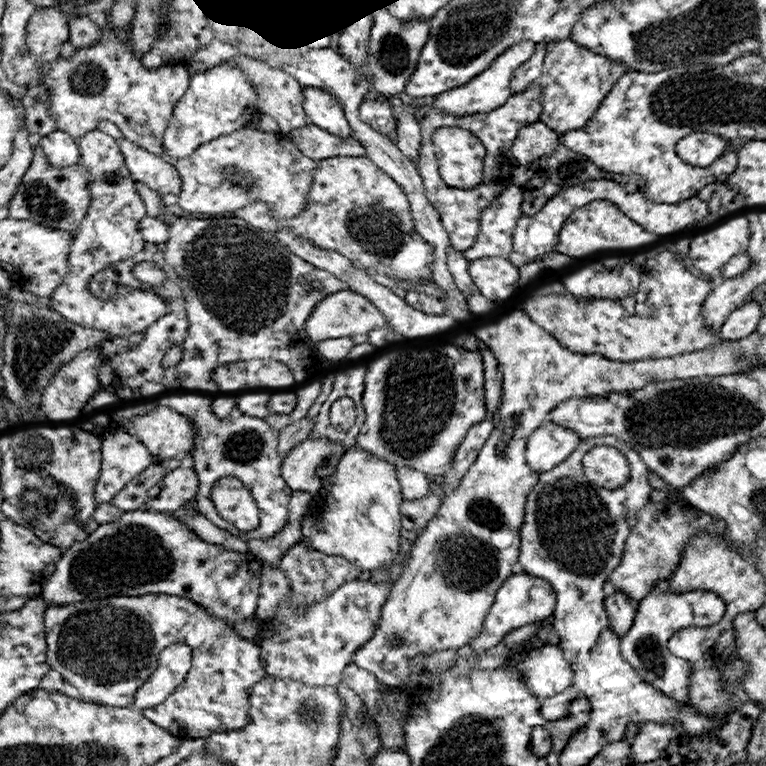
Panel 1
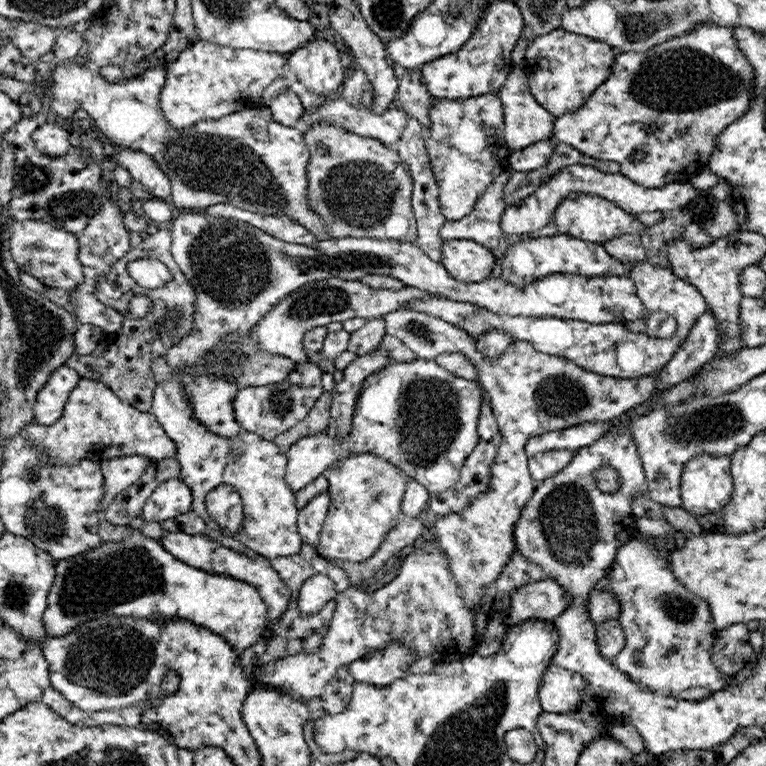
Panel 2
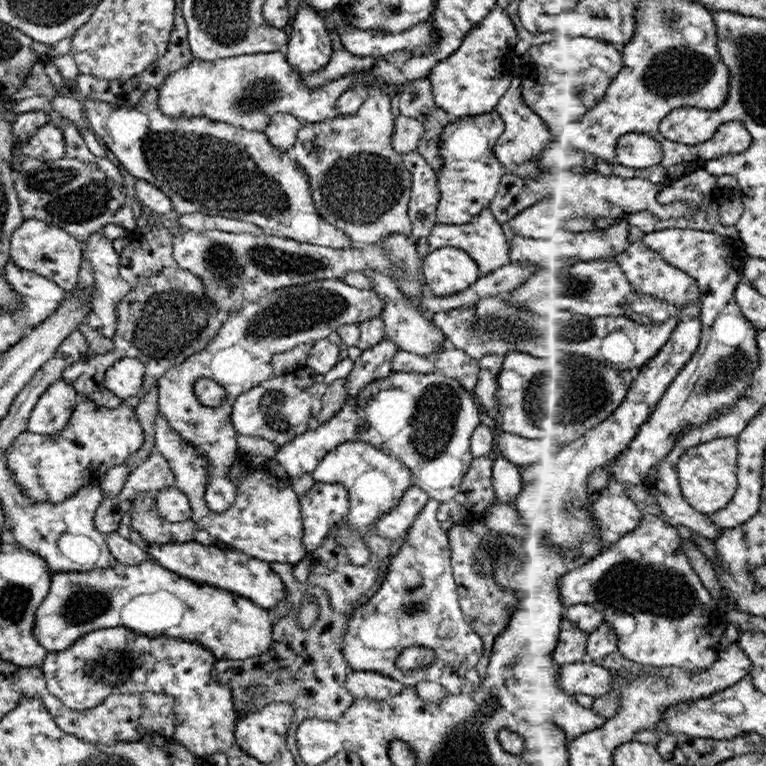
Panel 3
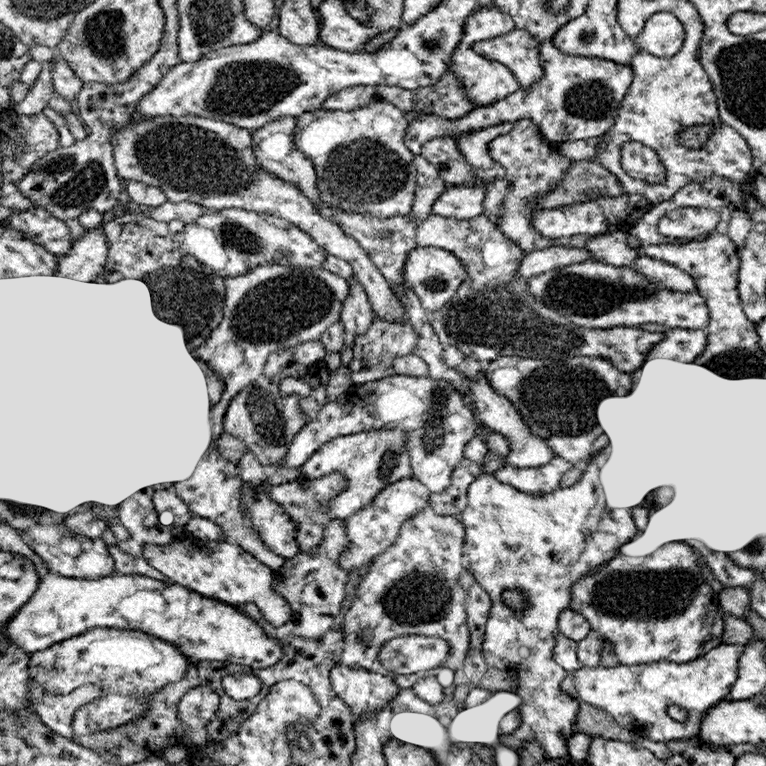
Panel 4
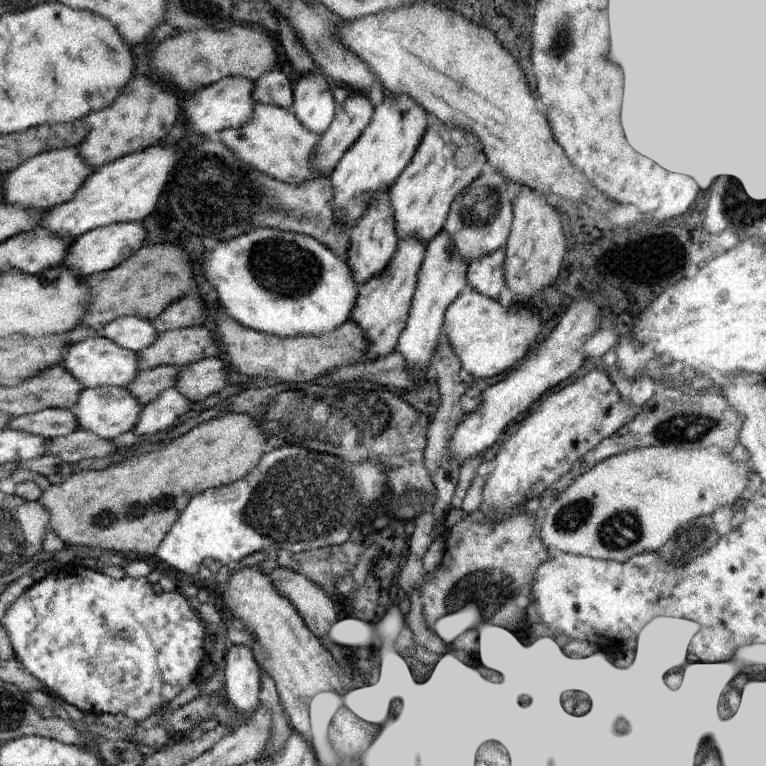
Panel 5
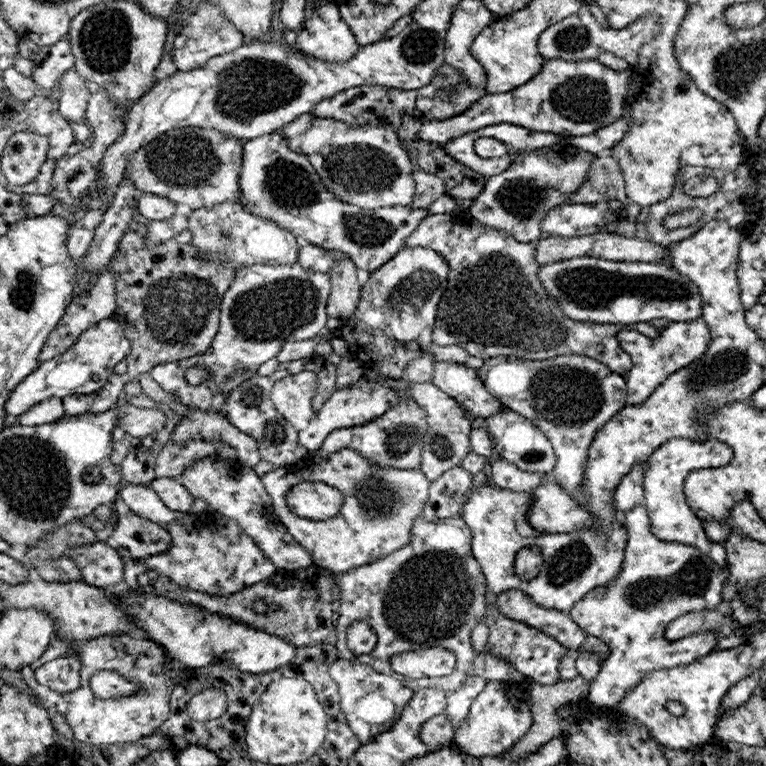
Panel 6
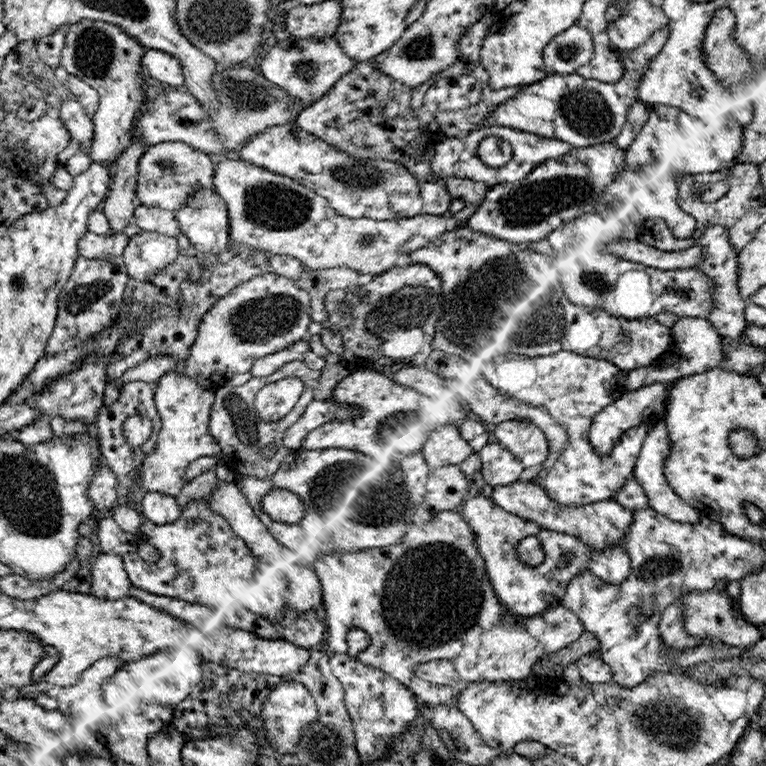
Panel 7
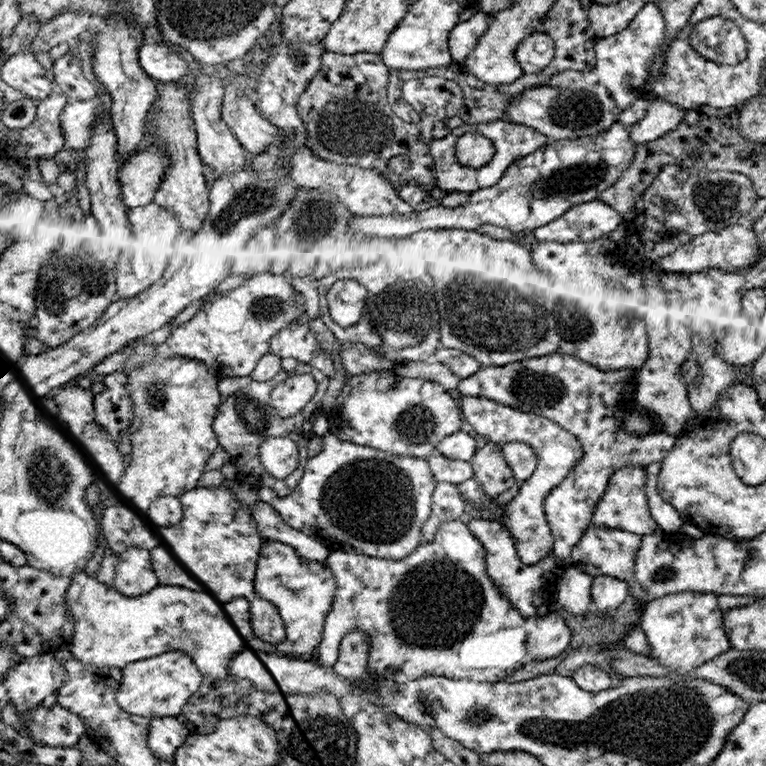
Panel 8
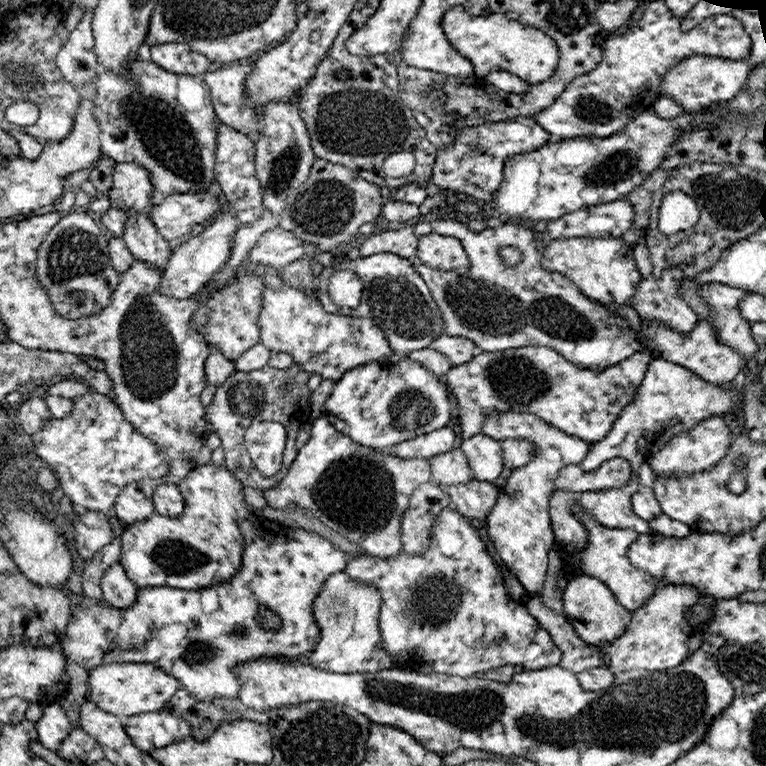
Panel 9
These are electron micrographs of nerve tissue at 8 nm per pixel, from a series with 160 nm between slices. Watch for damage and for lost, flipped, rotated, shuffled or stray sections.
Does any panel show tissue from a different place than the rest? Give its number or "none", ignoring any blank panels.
5

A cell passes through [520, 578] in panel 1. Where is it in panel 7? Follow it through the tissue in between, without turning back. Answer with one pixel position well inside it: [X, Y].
[667, 558]

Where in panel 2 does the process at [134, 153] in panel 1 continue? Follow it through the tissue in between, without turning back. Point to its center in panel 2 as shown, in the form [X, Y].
[144, 170]

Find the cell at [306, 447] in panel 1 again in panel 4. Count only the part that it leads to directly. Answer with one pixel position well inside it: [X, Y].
[439, 425]

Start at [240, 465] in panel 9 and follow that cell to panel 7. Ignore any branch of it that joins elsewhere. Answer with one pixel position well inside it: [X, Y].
[233, 421]

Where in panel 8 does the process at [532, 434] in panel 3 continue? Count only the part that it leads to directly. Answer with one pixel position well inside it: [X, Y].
[593, 405]

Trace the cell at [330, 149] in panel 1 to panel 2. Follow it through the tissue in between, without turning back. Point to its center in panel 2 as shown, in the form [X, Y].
[387, 127]

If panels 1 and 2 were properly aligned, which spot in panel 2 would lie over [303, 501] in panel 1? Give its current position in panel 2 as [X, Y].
[305, 516]

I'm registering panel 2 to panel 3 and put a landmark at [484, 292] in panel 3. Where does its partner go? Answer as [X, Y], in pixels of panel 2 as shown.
[484, 286]

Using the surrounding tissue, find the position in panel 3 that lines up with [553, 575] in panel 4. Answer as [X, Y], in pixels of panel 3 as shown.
[555, 573]

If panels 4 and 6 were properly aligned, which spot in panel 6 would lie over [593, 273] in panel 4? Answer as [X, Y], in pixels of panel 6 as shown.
[590, 268]

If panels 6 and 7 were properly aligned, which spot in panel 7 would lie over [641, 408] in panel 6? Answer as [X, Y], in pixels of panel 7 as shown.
[639, 400]

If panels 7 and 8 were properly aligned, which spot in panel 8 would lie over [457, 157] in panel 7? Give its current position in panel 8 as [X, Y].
[440, 154]

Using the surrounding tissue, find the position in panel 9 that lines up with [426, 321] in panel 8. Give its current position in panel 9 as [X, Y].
[420, 308]

